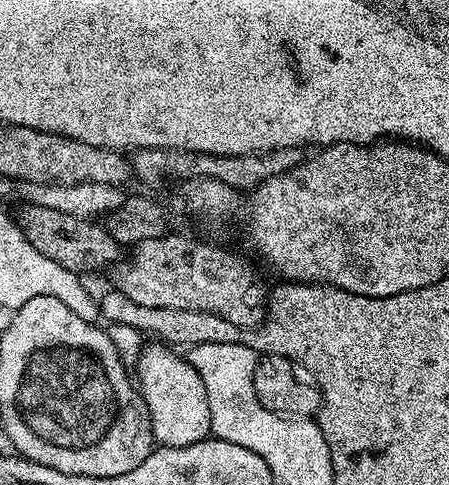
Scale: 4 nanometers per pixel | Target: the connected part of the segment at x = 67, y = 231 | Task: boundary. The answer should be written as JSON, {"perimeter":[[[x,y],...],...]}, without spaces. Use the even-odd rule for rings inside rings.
{"perimeter":[[[24,204],[18,213],[20,231],[46,256],[46,260],[54,260],[54,264],[62,264],[71,274],[87,276],[95,270],[107,271],[122,258],[122,246],[99,221],[70,216],[66,212],[58,212],[54,208]]]}

